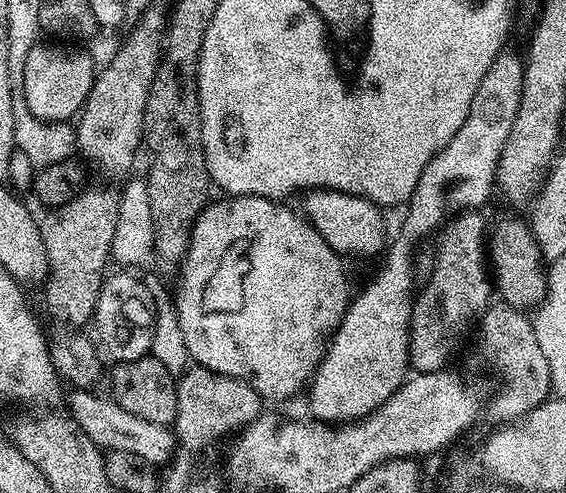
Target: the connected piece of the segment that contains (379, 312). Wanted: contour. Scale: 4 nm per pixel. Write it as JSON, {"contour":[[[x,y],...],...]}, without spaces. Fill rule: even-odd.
{"contour":[[[503,52],[496,56],[492,68],[488,68],[488,72],[484,74],[484,80],[480,80],[480,88],[476,88],[476,96],[472,96],[472,104],[470,105],[470,109],[466,111],[464,124],[460,124],[456,136],[452,136],[452,140],[446,143],[446,147],[426,165],[424,172],[420,172],[420,180],[416,184],[416,188],[410,194],[410,201],[405,203],[404,206],[404,211],[406,210],[406,219],[402,222],[402,235],[400,235],[394,243],[392,243],[393,241],[389,243],[388,249],[384,254],[386,263],[375,272],[374,279],[372,279],[371,282],[359,292],[359,294],[357,291],[357,293],[351,297],[346,308],[346,315],[342,317],[342,323],[339,324],[337,330],[335,330],[334,337],[330,339],[326,347],[326,353],[322,355],[322,361],[319,362],[317,370],[314,371],[314,377],[308,386],[308,391],[310,390],[309,417],[311,419],[317,420],[323,424],[345,424],[347,422],[353,422],[359,418],[365,418],[367,414],[372,413],[377,406],[382,406],[399,390],[400,387],[402,387],[403,381],[408,374],[408,367],[410,366],[410,312],[412,309],[412,290],[410,294],[410,288],[412,289],[415,285],[413,274],[410,272],[410,265],[416,253],[416,247],[418,246],[416,244],[421,238],[428,237],[442,221],[443,225],[447,220],[463,212],[474,212],[479,208],[482,208],[478,206],[484,205],[485,202],[489,200],[490,193],[492,195],[495,193],[498,165],[500,164],[500,152],[504,152],[504,144],[508,144],[508,132],[512,132],[512,123],[516,120],[516,108],[520,108],[523,65],[523,59],[519,57],[519,55],[517,58],[514,54]]]}

